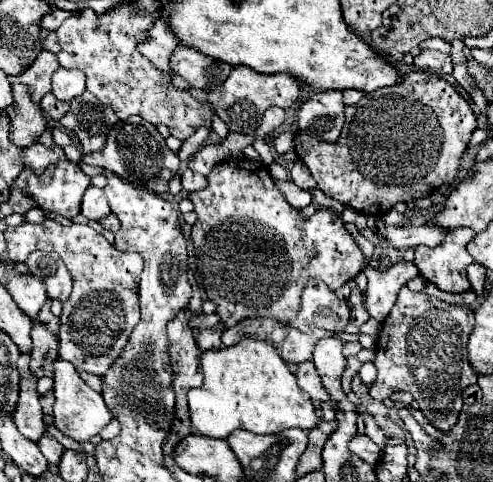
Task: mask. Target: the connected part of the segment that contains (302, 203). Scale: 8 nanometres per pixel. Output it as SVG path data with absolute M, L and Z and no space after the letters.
M275 179L275 185L277 185L277 189L283 193L283 197L285 197L295 209L303 209L303 207L307 207L307 205L311 203L311 193L299 189L293 181Z

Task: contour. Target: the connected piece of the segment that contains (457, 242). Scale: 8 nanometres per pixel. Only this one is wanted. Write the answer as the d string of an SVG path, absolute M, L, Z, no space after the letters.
M455 229L439 247L417 247L415 249L415 267L419 275L437 285L441 291L449 293L463 293L471 289L465 269L473 263L471 255L467 253L465 245L475 237L471 229Z

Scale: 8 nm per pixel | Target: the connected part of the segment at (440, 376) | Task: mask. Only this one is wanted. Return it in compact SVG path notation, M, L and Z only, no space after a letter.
M401 287L395 305L391 307L391 313L383 321L383 327L377 337L375 347L375 367L377 367L377 381L369 389L371 397L377 401L383 401L391 397L397 391L409 391L415 401L419 403L419 411L429 419L433 427L447 433L455 427L459 411L463 407L463 397L459 397L469 385L477 383L477 375L467 359L467 339L473 329L473 311L469 307L455 307L445 301L439 301L435 297L429 297L425 293L409 291L407 287Z

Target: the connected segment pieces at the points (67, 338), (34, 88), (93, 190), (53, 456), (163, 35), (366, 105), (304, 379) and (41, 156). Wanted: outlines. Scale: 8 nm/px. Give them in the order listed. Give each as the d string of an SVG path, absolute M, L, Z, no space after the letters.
M45 219L43 223L31 225L23 223L19 227L11 227L5 231L7 241L7 259L13 263L27 261L29 253L41 249L41 251L55 251L67 265L71 277L73 277L73 293L63 305L61 311L61 327L59 327L59 357L73 363L77 369L103 375L107 367L111 367L111 359L119 355L123 345L127 345L127 339L133 331L133 327L139 323L139 303L137 303L137 291L139 291L139 275L143 271L143 257L139 253L121 253L111 243L105 241L101 233L97 233L89 225L69 225L63 227L55 223L53 219Z
M41 51L35 63L19 76L8 76L12 84L23 83L29 87L29 97L33 103L39 103L43 95L51 93L51 75L59 69L57 57L51 51Z
M89 187L83 195L83 203L81 203L81 213L87 217L87 219L93 219L93 221L99 221L103 217L107 217L111 213L109 209L109 201L103 193L103 189L99 187Z
M43 433L41 441L39 441L37 445L39 445L41 453L45 455L45 459L47 459L51 465L57 465L59 459L61 459L61 455L63 455L63 451L65 451L63 445L61 445L57 439L53 439L49 433Z
M159 17L153 25L153 29L149 31L149 37L145 43L139 45L139 51L151 61L155 63L161 71L169 73L169 57L171 51L179 45L179 37L171 31L167 17Z
M417 71L417 73L405 75L403 83L393 85L393 87L385 87L385 89L377 89L377 91L373 91L373 93L365 93L363 99L361 99L357 105L345 107L345 125L343 125L343 131L341 131L341 135L339 135L337 141L333 141L333 143L317 141L317 139L309 137L305 131L297 131L297 133L295 133L295 153L297 153L299 159L309 167L311 175L315 177L319 189L321 189L325 195L329 195L329 197L341 201L343 205L349 205L349 207L353 207L355 211L361 211L361 213L365 213L365 215L385 215L385 213L391 211L393 205L399 203L399 201L421 199L421 197L431 195L437 187L441 187L441 185L445 185L445 183L451 185L451 183L455 181L457 173L459 173L461 155L463 155L463 151L467 149L469 139L471 139L471 133L473 133L475 129L477 129L477 117L475 117L471 105L455 91L455 87L453 87L451 83L447 83L443 77L435 75L435 73Z
M305 361L305 363L299 363L297 367L299 367L297 371L299 387L305 393L309 393L313 401L329 401L329 393L323 389L323 383L319 379L319 373L315 371L315 365L311 361Z
M33 143L21 151L21 159L23 159L23 165L33 169L35 175L41 175L49 165L65 161L67 157L65 157L61 147L51 149L51 147L45 147L41 143Z

